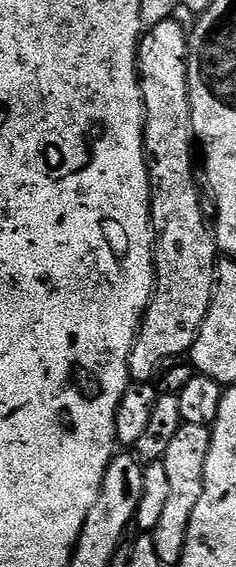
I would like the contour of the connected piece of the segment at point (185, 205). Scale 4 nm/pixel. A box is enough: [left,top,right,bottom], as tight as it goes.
[128,17,220,382]

